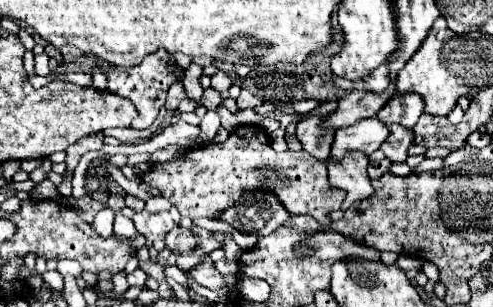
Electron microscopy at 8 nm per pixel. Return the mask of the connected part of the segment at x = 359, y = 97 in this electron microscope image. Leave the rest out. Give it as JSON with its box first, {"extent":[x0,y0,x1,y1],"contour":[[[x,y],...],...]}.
{"extent":[320,75,394,129],"contour":[[[394,75],[390,91],[386,95],[370,95],[370,91],[350,91],[344,99],[338,101],[338,107],[334,113],[330,113],[320,127],[322,129],[342,129],[346,125],[354,125],[356,121],[376,117],[376,113],[386,105],[388,97],[394,93]]]}

